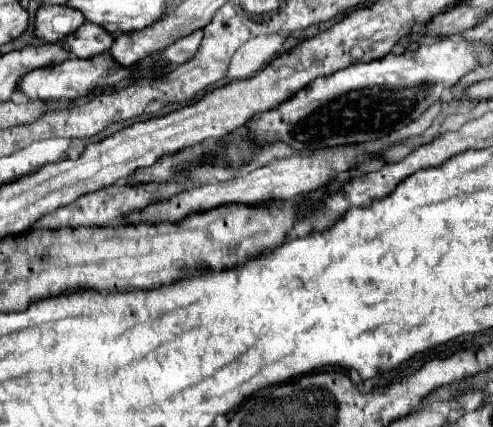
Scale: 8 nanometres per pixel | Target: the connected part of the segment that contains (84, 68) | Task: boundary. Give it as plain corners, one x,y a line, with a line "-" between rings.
102,53
96,55
92,59
66,59
58,65
46,65
46,67
38,67
28,71
26,75
22,75
22,79
18,81
18,91
30,99
42,99
42,101
58,101
58,99
78,99
78,97
86,97
90,95
94,89
98,87
116,87
126,83
126,79
130,79
130,69
126,67
118,67
110,55

